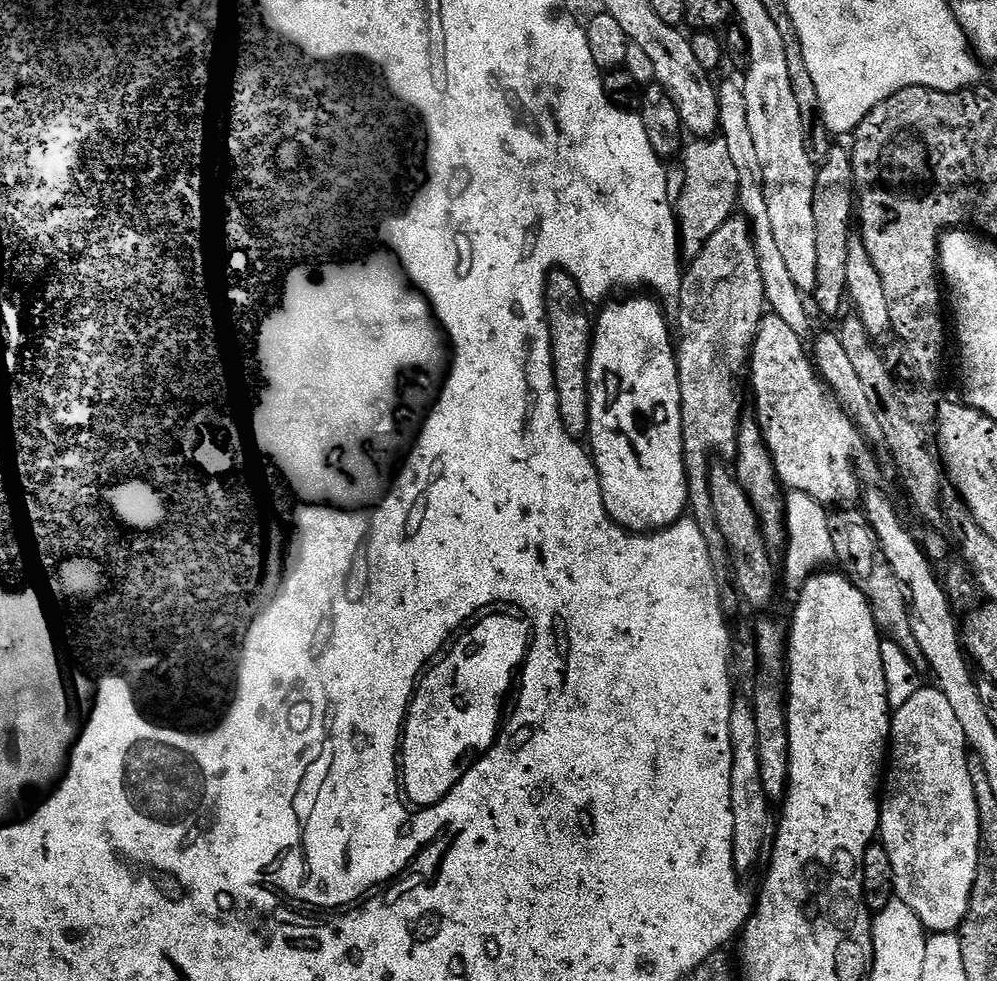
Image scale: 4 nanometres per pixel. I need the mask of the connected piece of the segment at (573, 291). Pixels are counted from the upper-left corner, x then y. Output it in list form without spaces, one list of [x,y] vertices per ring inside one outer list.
[[[553,270],[545,275],[544,314],[550,341],[550,363],[556,383],[556,405],[562,426],[577,438],[583,437],[588,430],[588,357],[594,327],[583,306],[578,286],[569,272]]]

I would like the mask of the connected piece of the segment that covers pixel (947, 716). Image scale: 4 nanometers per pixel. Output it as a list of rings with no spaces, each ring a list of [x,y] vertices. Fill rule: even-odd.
[[[921,686],[906,702],[906,706],[892,712],[892,734],[890,737],[890,751],[886,756],[886,775],[882,780],[882,799],[880,801],[880,831],[879,843],[890,854],[890,866],[894,870],[895,895],[899,900],[918,916],[925,929],[932,934],[952,934],[959,929],[966,918],[970,906],[970,894],[974,886],[974,878],[978,870],[980,857],[980,819],[978,818],[978,802],[974,798],[974,782],[970,778],[970,749],[966,742],[966,734],[962,730],[962,722],[958,722],[946,694],[942,694],[935,686]]]

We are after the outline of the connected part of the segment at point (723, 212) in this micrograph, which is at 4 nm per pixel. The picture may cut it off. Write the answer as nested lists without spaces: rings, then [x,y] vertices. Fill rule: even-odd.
[[[723,137],[696,138],[685,145],[682,152],[685,185],[680,199],[675,201],[675,218],[678,221],[678,240],[685,257],[697,256],[705,242],[733,215],[737,207],[738,170],[730,159],[730,152]]]

